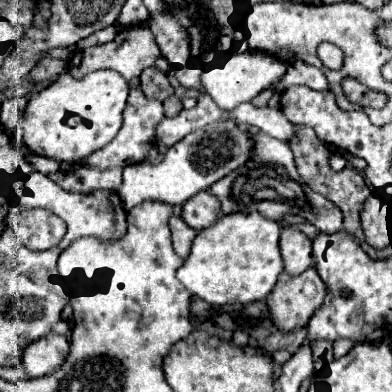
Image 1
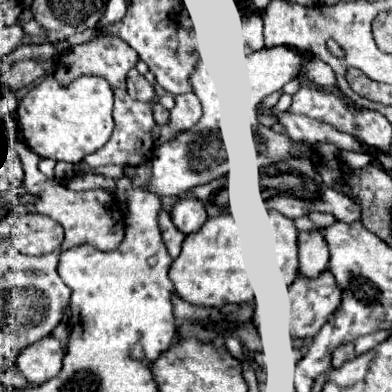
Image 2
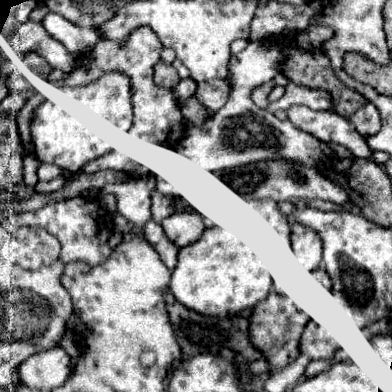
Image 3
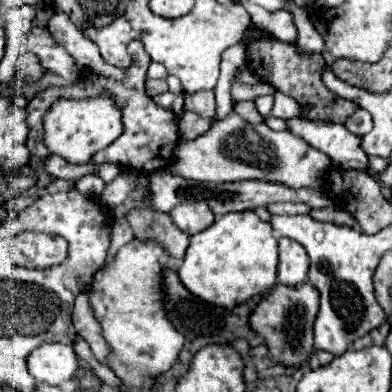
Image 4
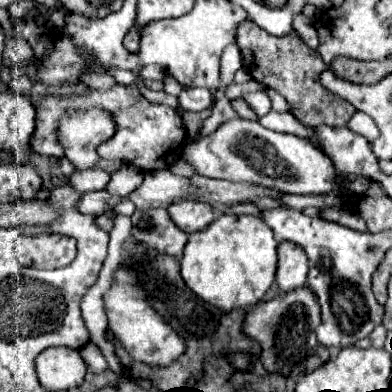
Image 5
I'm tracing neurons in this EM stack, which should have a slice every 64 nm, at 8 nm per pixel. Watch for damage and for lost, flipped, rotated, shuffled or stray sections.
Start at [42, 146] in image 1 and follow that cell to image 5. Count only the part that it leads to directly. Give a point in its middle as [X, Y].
[80, 132]

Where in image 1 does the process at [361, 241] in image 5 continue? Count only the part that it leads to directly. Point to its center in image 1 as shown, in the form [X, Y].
[364, 294]

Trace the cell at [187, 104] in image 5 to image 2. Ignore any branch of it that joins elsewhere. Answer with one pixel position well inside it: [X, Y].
[188, 110]

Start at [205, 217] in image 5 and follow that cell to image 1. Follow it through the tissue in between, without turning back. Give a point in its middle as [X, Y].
[202, 211]

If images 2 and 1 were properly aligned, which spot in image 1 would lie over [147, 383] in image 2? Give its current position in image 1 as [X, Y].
[163, 381]

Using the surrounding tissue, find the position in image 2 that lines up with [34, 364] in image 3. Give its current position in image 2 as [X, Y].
[33, 358]

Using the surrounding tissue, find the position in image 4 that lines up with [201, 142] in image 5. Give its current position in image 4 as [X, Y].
[201, 144]

